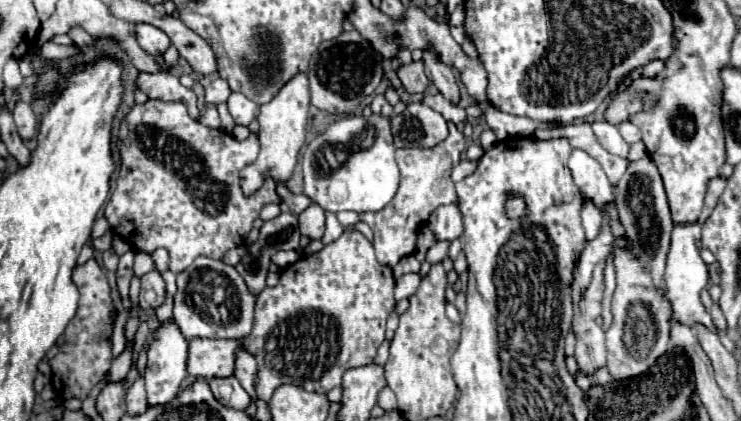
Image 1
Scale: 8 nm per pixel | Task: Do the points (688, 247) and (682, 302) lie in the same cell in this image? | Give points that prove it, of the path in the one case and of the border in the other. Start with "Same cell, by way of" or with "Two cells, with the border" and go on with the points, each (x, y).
Same cell, by way of (690, 275)

